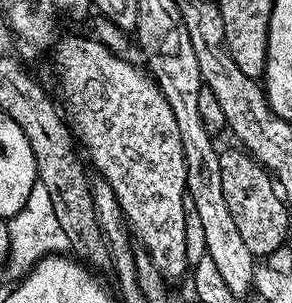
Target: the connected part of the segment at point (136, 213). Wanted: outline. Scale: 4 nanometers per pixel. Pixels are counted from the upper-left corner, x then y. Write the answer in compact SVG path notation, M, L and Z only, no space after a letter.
M69 36L66 40L58 39L53 54L53 64L57 67L57 88L61 91L60 103L64 115L71 121L80 147L83 152L85 147L90 162L97 167L96 175L106 180L111 190L115 190L115 198L119 198L119 206L136 243L148 254L166 281L174 282L184 274L185 268L187 272L189 261L185 221L187 171L179 127L167 98L144 67L136 68L131 61L124 60L124 55L112 52L96 38L80 40L77 36Z

